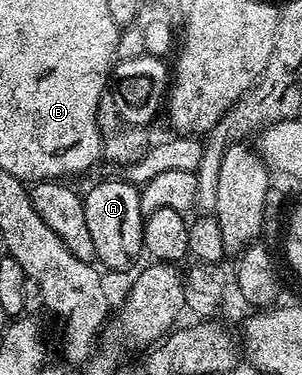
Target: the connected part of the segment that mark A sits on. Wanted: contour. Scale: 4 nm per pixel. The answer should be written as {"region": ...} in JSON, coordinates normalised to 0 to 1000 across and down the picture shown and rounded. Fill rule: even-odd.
{"region":[[[384,480],[384,485],[328,485],[291,517],[272,520],[281,600],[295,605],[295,629],[308,629],[315,685],[331,712],[421,720],[444,704],[447,685],[477,675],[480,573],[467,565],[460,509],[464,499],[450,488]]]}

